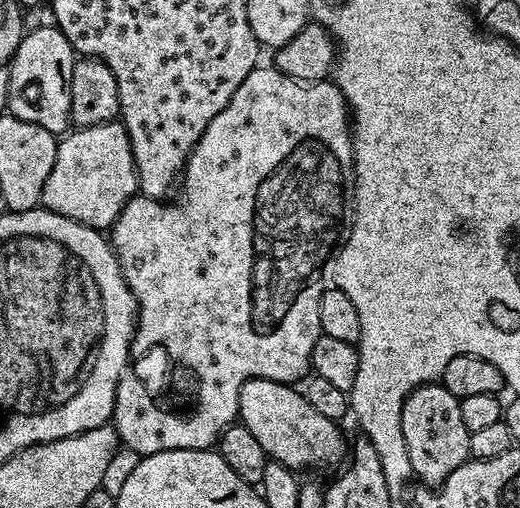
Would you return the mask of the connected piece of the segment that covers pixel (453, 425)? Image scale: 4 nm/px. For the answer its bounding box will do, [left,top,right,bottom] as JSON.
[401,382,471,486]

